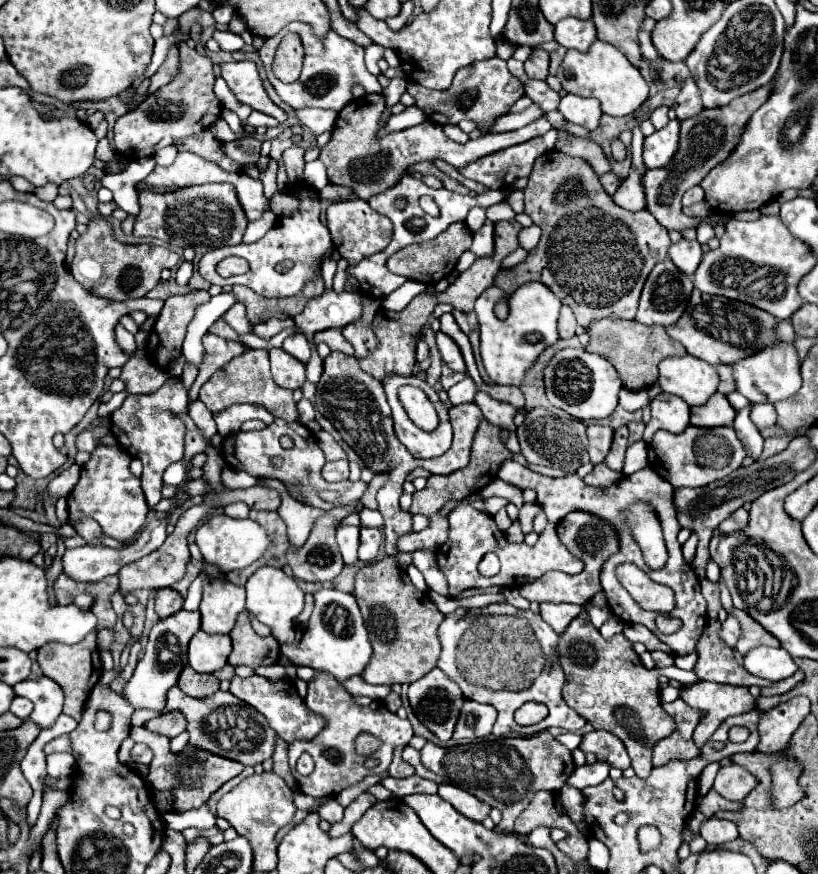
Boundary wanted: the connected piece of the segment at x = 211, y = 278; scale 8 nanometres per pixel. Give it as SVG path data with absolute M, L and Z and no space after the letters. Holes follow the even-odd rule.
M294 184L288 194L300 200L298 210L294 210L290 216L278 218L282 222L278 222L272 230L268 230L268 234L262 240L258 240L254 244L238 244L238 246L228 246L222 250L206 252L198 264L198 272L202 274L202 278L206 278L210 284L218 284L218 286L244 284L244 286L252 288L256 294L266 296L266 298L284 298L284 296L298 294L302 290L302 286L318 274L320 258L324 256L324 252L328 248L332 248L332 236L330 236L328 228L320 222L320 196L316 190ZM228 256L246 258L250 264L250 272L246 272L242 276L230 276L230 278L218 276L216 266L220 260L224 260ZM282 260L294 260L294 266L288 272L280 274L280 272L276 272L276 264Z

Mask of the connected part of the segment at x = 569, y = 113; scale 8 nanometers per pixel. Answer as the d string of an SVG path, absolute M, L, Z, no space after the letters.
M576 94L562 96L558 104L558 112L564 114L564 118L572 124L580 124L588 130L594 130L600 124L600 102L596 98L580 98Z

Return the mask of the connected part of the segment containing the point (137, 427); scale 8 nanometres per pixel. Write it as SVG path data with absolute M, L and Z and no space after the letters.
M172 376L166 380L162 388L158 388L152 394L128 394L124 404L114 410L110 416L112 420L112 432L116 434L120 446L134 458L140 458L144 464L142 472L142 490L146 494L148 506L154 506L160 502L160 490L162 490L162 474L164 470L182 460L184 456L184 424L180 420L180 414L188 406L188 390L182 384L182 380L174 380Z

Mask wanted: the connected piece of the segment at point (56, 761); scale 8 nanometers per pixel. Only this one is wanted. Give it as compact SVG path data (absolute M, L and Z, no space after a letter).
M58 752L58 754L50 754L48 756L48 774L52 778L62 778L62 776L68 776L72 774L72 768L74 768L74 758L72 754L66 754L66 752Z

